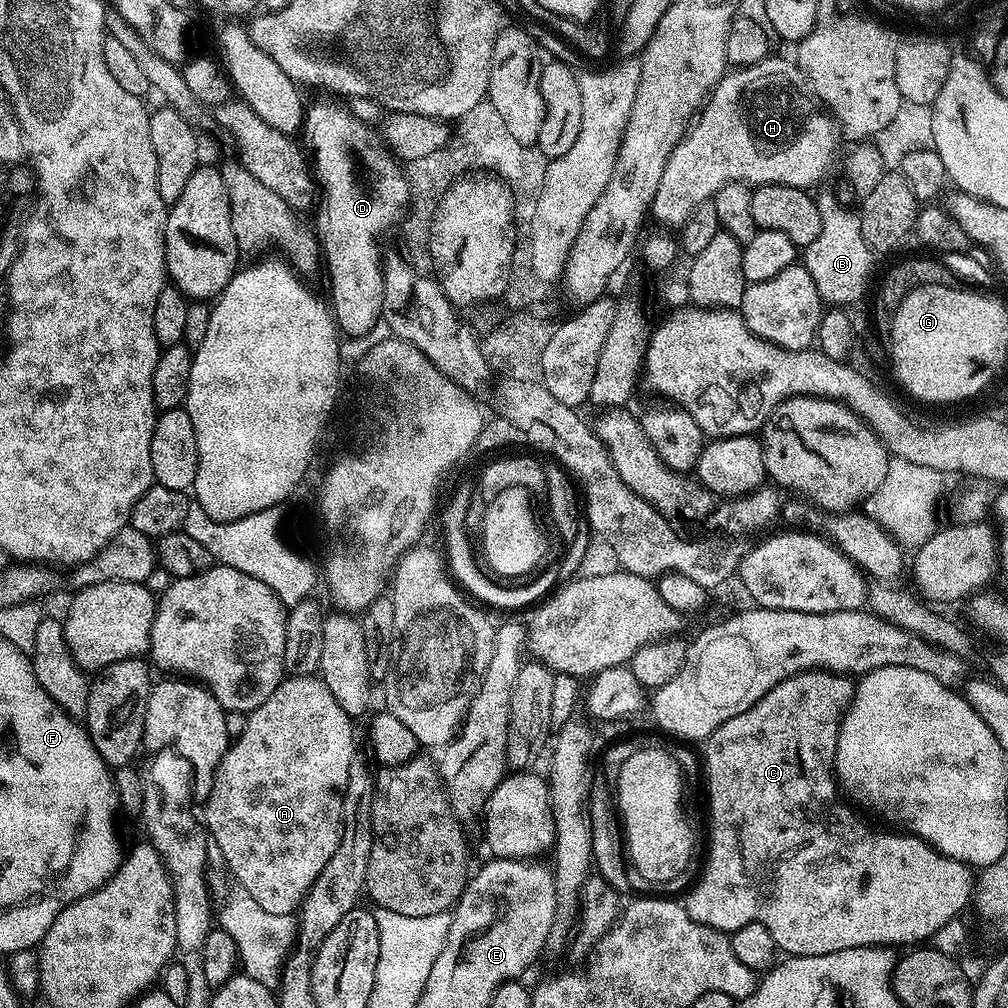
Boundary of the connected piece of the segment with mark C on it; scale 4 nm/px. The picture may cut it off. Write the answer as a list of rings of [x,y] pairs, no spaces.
[[[813,670],[811,672],[799,672],[797,676],[787,676],[782,682],[778,682],[778,686],[774,686],[762,697],[754,706],[750,706],[750,710],[746,710],[742,714],[738,714],[738,718],[730,718],[730,722],[722,722],[722,726],[718,726],[718,730],[714,730],[714,734],[710,734],[704,748],[704,776],[708,779],[708,816],[712,819],[712,829],[708,832],[708,861],[704,864],[704,873],[700,876],[700,881],[692,888],[692,893],[682,900],[684,908],[690,914],[690,918],[694,918],[694,922],[705,924],[711,928],[717,928],[719,932],[731,934],[738,931],[742,926],[746,926],[750,922],[762,922],[762,926],[766,926],[766,930],[770,930],[770,938],[774,938],[777,949],[781,953],[788,956],[817,956],[818,954],[834,954],[838,950],[850,950],[851,948],[871,948],[873,946],[888,946],[886,944],[908,944],[904,946],[916,946],[921,942],[931,941],[932,935],[939,928],[946,926],[946,922],[957,919],[961,915],[967,904],[971,905],[974,900],[974,872],[967,864],[958,862],[954,858],[944,856],[931,844],[927,844],[921,840],[919,836],[911,834],[901,834],[896,830],[888,830],[892,832],[879,832],[876,828],[871,828],[866,821],[860,816],[855,816],[842,801],[836,797],[838,793],[838,781],[836,778],[836,747],[838,746],[838,734],[840,733],[840,724],[844,721],[844,713],[848,704],[852,701],[854,693],[854,684],[847,675],[838,672],[829,672],[827,670]]]

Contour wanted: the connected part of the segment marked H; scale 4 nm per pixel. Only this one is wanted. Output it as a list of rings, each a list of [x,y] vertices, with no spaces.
[[[770,54],[754,66],[729,71],[712,89],[684,136],[674,146],[666,170],[662,170],[662,182],[658,182],[658,190],[650,205],[651,215],[656,215],[664,224],[682,226],[694,206],[711,200],[727,184],[781,184],[811,189],[811,184],[818,183],[827,174],[839,140],[842,136],[835,119],[810,91],[799,63],[792,61],[791,64]]]

